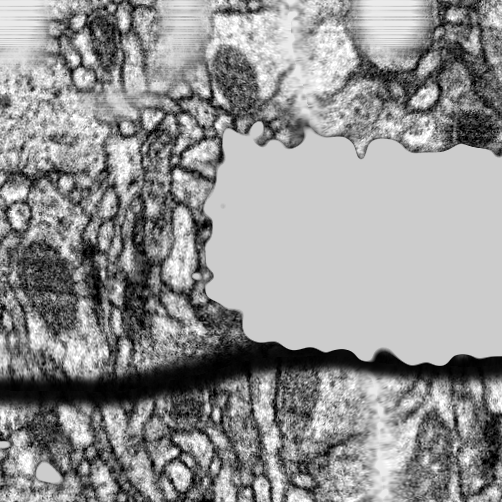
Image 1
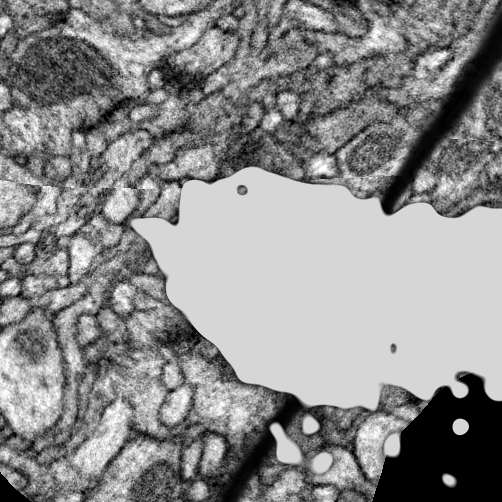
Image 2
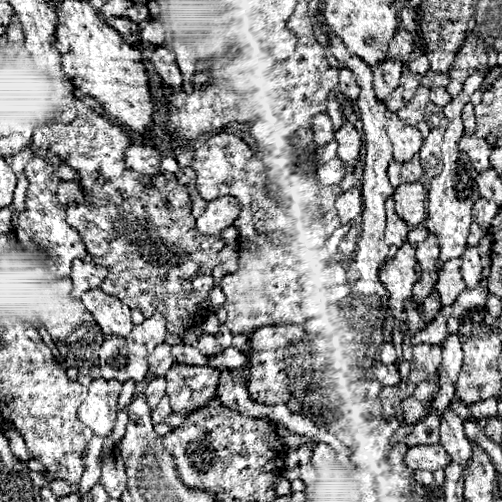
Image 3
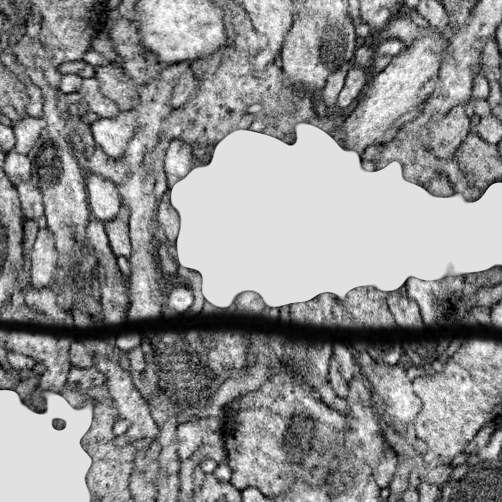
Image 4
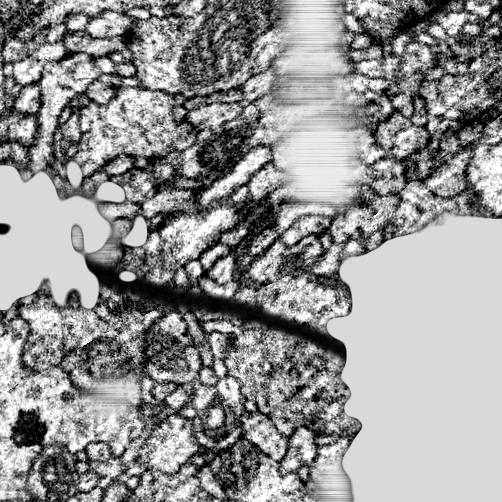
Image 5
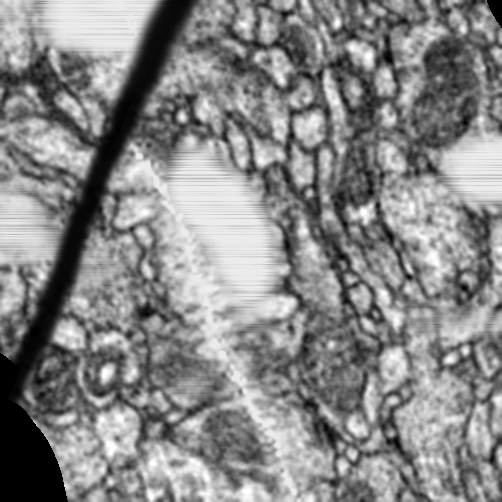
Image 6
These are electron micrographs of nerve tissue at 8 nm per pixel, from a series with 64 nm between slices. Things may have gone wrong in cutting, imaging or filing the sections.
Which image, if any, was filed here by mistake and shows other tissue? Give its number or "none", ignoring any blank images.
none

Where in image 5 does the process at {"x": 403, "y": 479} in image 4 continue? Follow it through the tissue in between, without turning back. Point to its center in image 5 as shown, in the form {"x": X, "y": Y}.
{"x": 113, "y": 468}

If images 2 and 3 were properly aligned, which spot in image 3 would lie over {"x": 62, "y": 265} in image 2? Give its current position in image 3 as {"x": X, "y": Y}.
{"x": 404, "y": 113}

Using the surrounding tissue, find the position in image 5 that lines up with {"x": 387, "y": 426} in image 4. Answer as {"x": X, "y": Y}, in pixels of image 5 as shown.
{"x": 143, "y": 441}

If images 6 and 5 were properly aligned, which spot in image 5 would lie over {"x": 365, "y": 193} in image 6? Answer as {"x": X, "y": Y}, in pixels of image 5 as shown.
{"x": 203, "y": 151}

